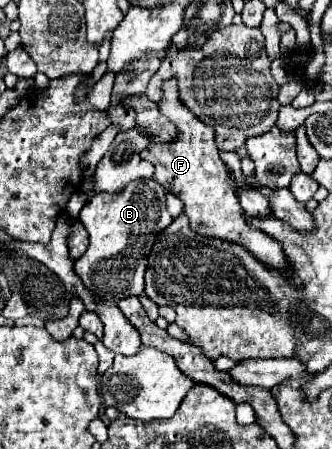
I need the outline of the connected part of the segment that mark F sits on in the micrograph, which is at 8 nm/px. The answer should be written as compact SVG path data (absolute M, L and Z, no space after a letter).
M174 79L164 83L164 97L158 105L160 105L162 113L166 113L166 117L170 117L174 121L174 125L178 127L178 137L170 145L158 145L154 141L154 137L150 137L152 139L150 149L146 149L146 153L142 153L142 159L150 161L156 167L154 179L164 189L172 191L176 197L180 197L184 201L184 211L190 219L190 227L196 233L206 235L206 237L222 237L226 241L234 241L234 243L250 249L250 253L254 253L254 257L262 259L264 265L272 265L272 269L278 269L278 271L288 271L288 261L282 253L282 247L266 233L252 229L248 225L248 219L242 213L242 207L238 205L238 195L236 195L234 183L230 179L230 169L218 155L220 151L214 141L214 129L210 129L202 121L198 121L198 117L194 117L194 113L190 113L178 101L176 85L178 83Z

